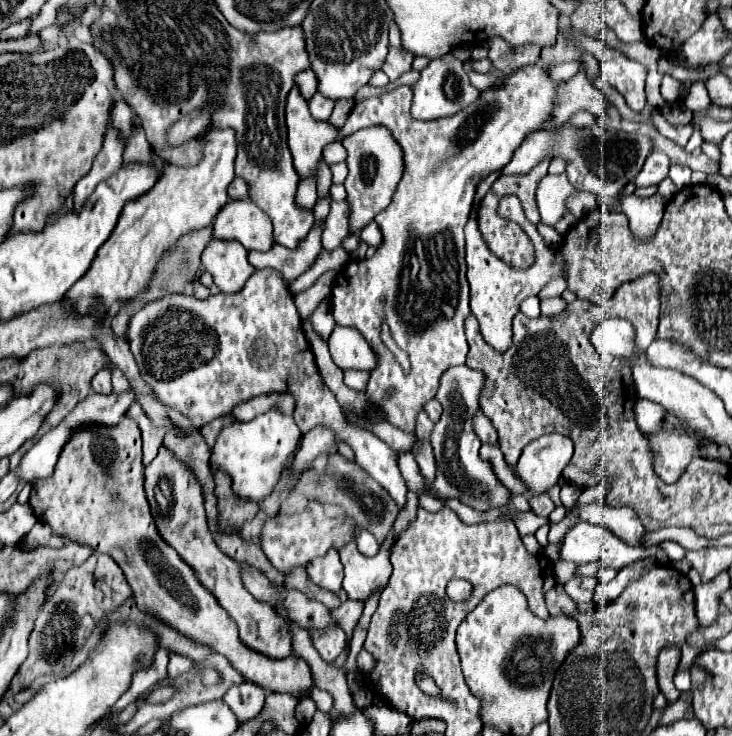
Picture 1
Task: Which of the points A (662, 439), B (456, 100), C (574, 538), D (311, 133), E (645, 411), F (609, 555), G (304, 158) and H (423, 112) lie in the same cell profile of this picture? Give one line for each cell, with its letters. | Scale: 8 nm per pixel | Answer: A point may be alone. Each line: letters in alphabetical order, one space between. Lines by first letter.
A
B H
C F
D G
E

